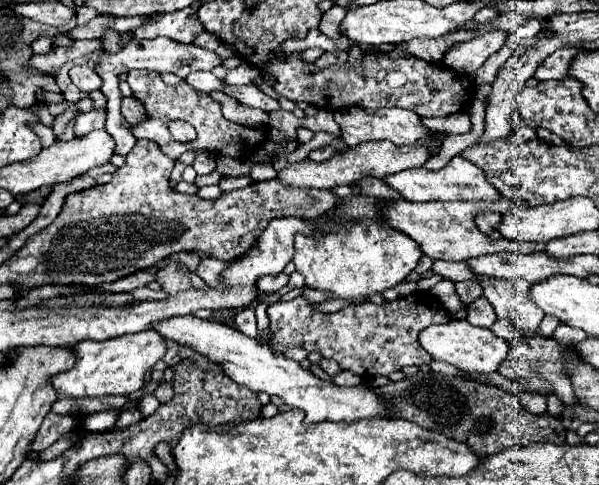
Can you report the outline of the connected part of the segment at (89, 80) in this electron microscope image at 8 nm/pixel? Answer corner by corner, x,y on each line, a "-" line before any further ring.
74,66
70,70
70,78
86,94
90,94
92,90
98,90
102,86
102,78
88,66

